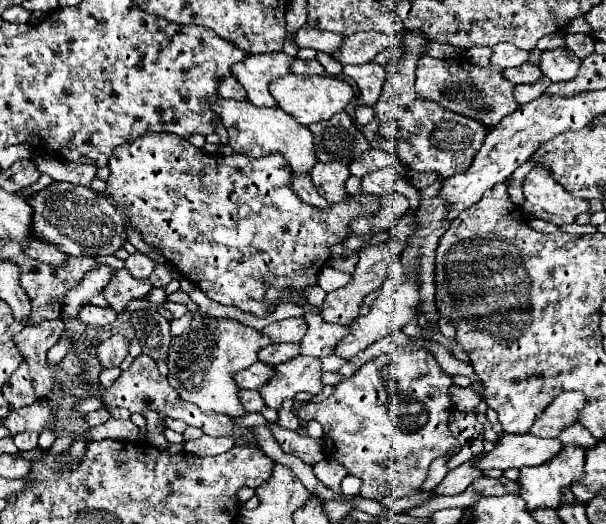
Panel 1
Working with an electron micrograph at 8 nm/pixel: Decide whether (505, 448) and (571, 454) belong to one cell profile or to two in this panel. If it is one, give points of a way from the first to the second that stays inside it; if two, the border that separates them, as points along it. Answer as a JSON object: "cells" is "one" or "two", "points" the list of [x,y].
{"cells":"two","points":[[520,470],[527,466],[535,467],[551,461],[557,454],[561,453],[563,444]]}

